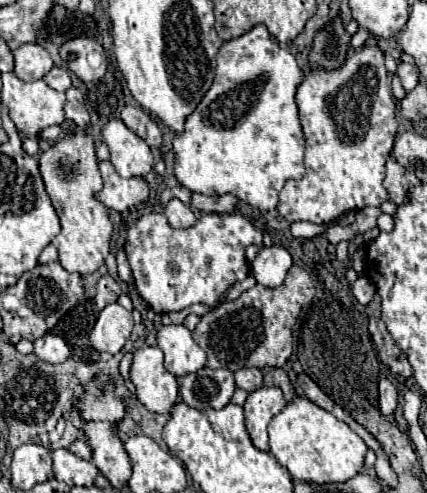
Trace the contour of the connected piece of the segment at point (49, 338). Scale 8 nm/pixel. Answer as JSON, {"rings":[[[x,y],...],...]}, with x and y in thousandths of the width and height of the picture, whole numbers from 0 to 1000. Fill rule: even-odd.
{"rings":[[[110,675],[82,692],[82,720],[129,740],[129,736],[148,736],[166,716],[162,716],[157,696],[143,684]]]}

